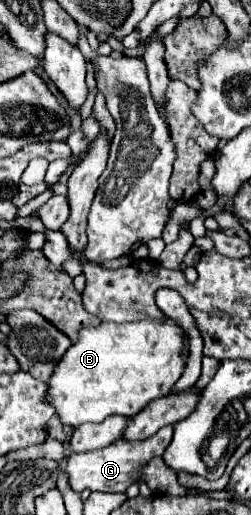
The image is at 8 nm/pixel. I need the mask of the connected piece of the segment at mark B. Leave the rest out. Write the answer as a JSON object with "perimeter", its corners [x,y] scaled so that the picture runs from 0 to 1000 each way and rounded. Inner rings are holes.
{"perimeter":[[[566,621],[542,629],[390,629],[382,637],[327,637],[311,660],[215,711],[191,738],[183,781],[215,788],[223,808],[263,827],[319,827],[335,819],[406,819],[430,808],[534,808],[598,777],[669,769],[701,738],[725,730],[749,699],[749,672],[725,637],[693,621]]]}

